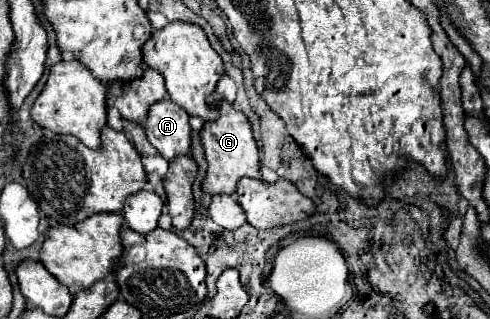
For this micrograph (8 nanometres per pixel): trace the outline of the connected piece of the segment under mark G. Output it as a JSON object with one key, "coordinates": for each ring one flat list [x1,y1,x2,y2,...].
{"coordinates":[[226,100,218,102,218,112,220,112,220,118,206,120,202,130,200,130,204,156,208,162,202,190,212,194,212,196,214,194,234,194,238,180,244,176,258,176,260,178,258,146,252,138,252,128,250,128,248,118,242,112,238,112,232,104,228,104]]}

